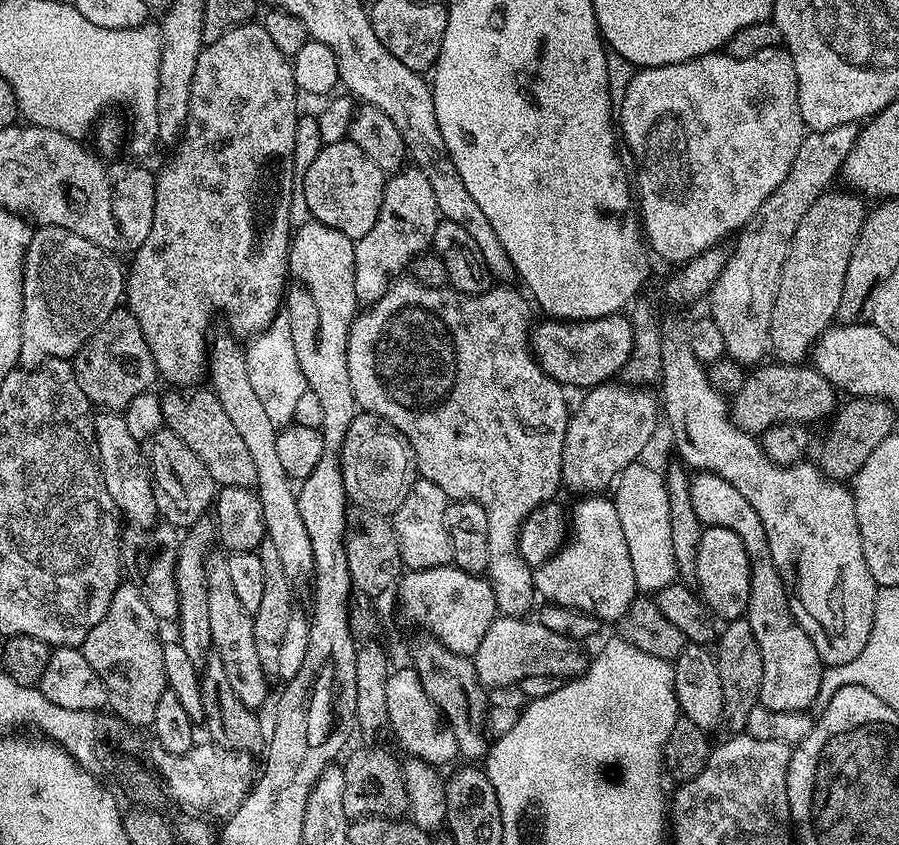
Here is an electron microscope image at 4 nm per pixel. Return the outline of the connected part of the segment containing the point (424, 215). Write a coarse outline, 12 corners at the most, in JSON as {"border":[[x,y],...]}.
{"border":[[430,178],[385,179],[378,218],[355,241],[354,290],[373,304],[431,245]]}

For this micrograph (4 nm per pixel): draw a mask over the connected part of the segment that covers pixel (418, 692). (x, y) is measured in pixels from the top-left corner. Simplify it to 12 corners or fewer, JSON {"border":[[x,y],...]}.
{"border":[[415,668],[389,671],[387,727],[409,757],[443,766],[456,752]]}

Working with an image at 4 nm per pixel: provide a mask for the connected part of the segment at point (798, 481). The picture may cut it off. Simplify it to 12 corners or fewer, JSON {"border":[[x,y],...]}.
{"border":[[685,325],[658,392],[679,459],[762,518],[790,610],[854,662],[878,586],[851,487],[732,421]]}

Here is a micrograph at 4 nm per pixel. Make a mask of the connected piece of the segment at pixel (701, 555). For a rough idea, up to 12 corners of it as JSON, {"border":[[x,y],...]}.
{"border":[[705,527],[695,587],[713,617],[741,619],[750,598],[742,538]]}

